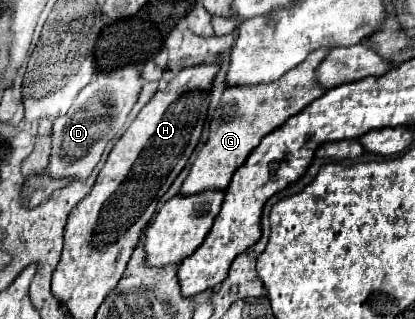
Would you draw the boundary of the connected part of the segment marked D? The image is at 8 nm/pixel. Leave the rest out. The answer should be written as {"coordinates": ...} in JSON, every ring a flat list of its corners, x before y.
{"coordinates":[[126,63,118,65,112,71,98,73,76,97,72,107,64,117,54,121,54,135,52,135,52,155,48,173,52,177,74,177,86,179,96,163,100,161,108,141,124,127,124,121,132,107,136,105,140,91,142,91,142,65,144,63]]}

